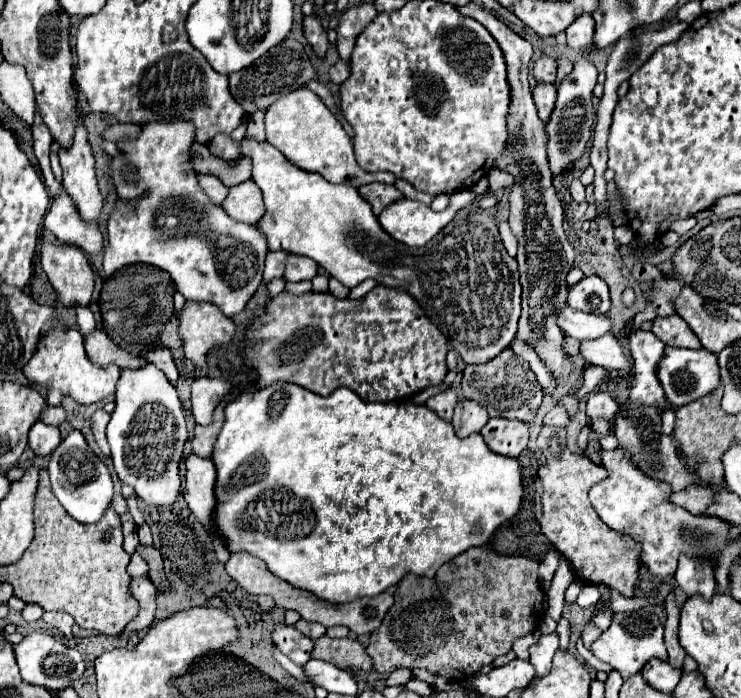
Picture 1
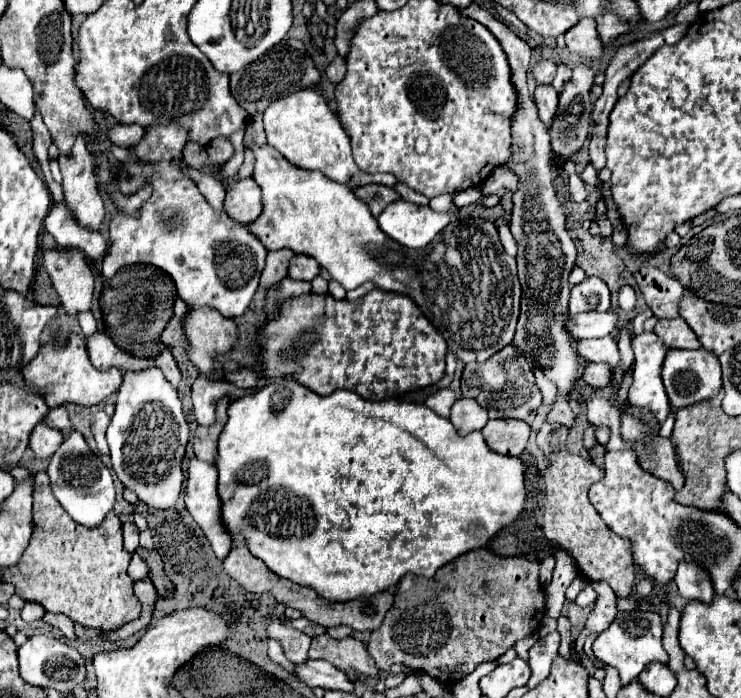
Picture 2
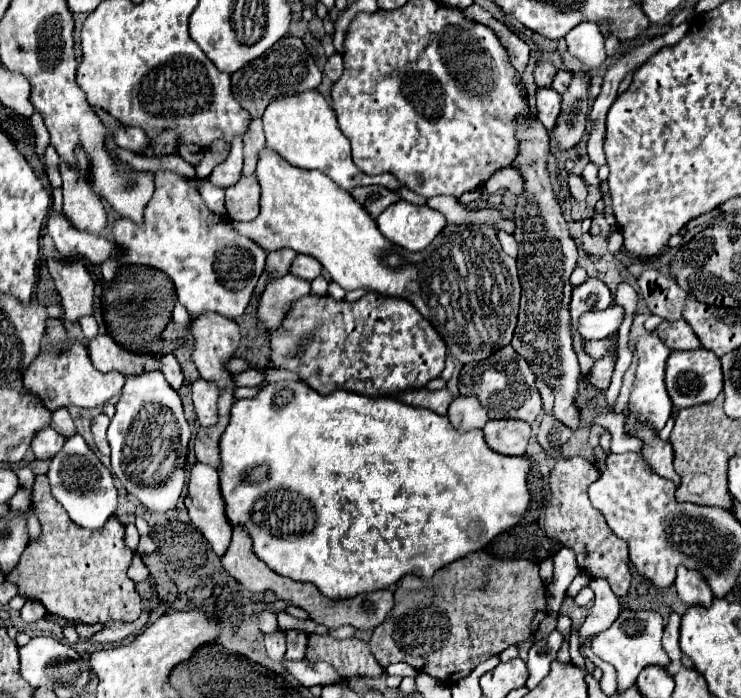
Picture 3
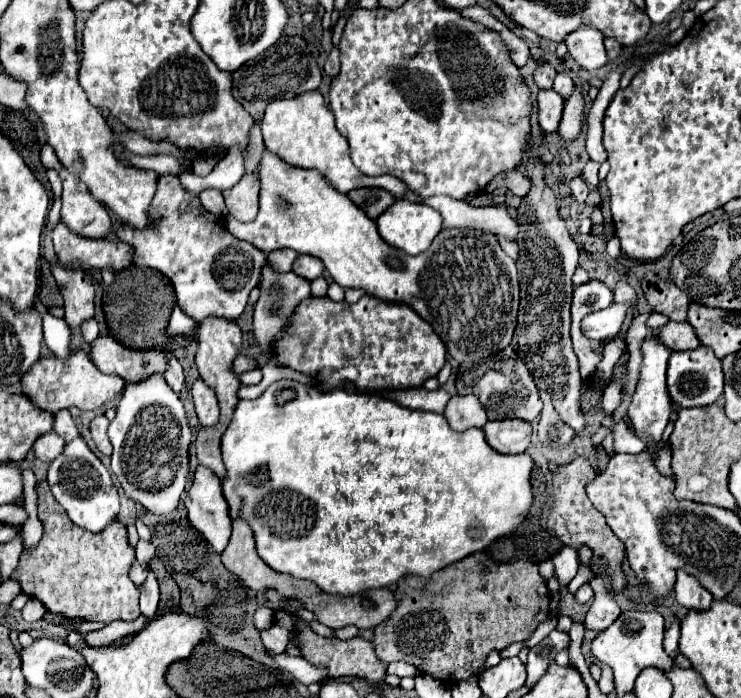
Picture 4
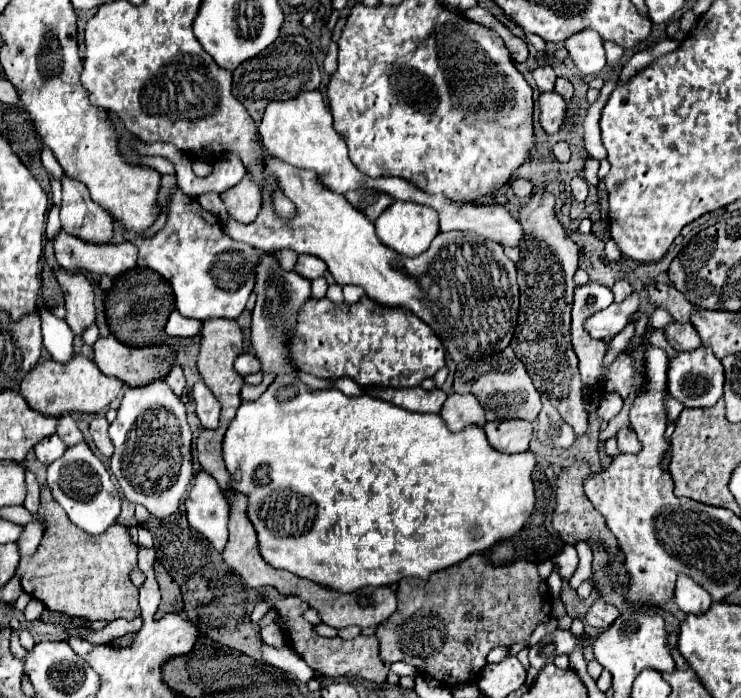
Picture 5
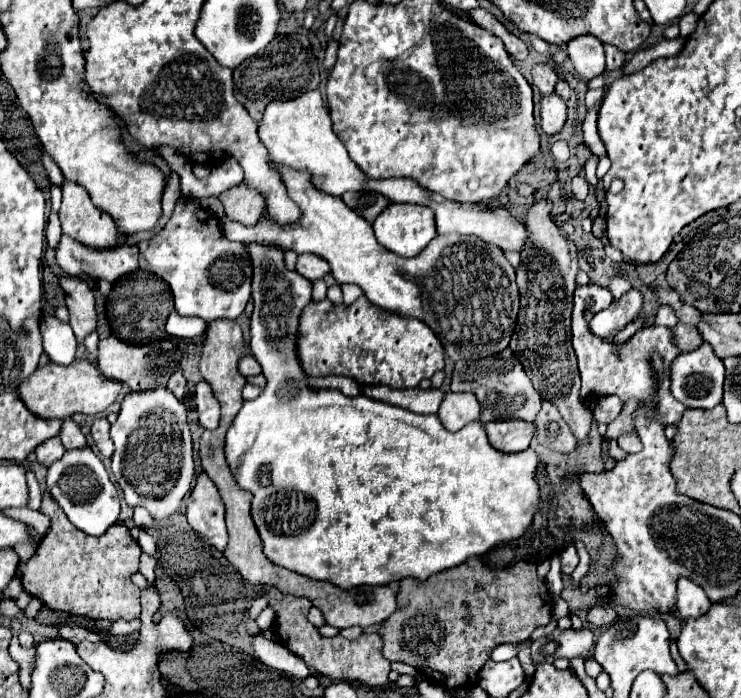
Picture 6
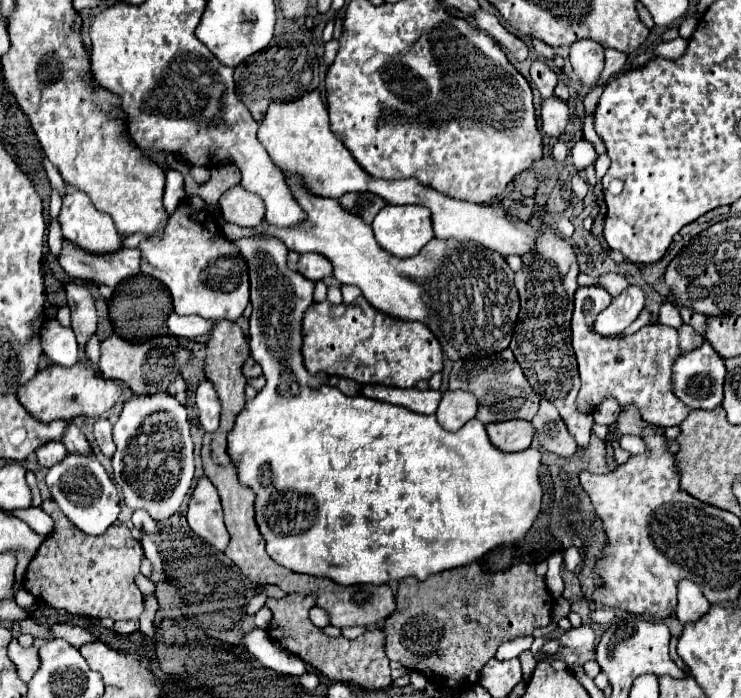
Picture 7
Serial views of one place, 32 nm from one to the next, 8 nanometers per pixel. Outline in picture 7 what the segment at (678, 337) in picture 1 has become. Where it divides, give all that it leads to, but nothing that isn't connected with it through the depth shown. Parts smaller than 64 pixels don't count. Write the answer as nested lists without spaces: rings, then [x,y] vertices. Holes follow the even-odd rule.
[[[684,324],[680,330],[678,330],[678,344],[680,344],[680,348],[684,350],[684,352],[688,352],[688,350],[694,350],[694,348],[698,348],[698,346],[702,346],[704,344],[704,338],[690,326],[690,324]]]

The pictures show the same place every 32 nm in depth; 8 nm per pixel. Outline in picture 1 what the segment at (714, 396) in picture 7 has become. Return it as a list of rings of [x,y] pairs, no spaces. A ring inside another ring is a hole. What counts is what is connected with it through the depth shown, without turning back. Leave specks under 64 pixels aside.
[[[666,348],[664,360],[660,362],[660,384],[664,384],[666,398],[674,408],[700,400],[700,398],[712,394],[720,386],[718,358],[716,358],[716,354],[708,352],[706,348],[700,348],[700,350]]]

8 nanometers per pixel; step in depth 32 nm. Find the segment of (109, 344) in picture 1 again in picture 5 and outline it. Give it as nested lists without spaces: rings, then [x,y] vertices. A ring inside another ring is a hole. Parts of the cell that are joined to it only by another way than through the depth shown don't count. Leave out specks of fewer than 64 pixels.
[[[114,336],[108,338],[98,338],[98,342],[94,344],[94,362],[100,368],[102,374],[106,376],[114,376],[118,380],[122,380],[124,384],[128,384],[130,388],[140,388],[140,386],[148,386],[156,380],[164,382],[172,362],[176,360],[176,350],[170,344],[152,344],[152,346],[142,346],[142,348],[134,348],[134,346],[126,346],[120,340],[116,340]]]

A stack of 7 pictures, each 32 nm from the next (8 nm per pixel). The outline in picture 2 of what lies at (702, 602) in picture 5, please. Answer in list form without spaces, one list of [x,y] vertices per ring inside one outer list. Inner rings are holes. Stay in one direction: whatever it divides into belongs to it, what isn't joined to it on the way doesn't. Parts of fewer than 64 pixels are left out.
[[[680,562],[678,572],[676,572],[676,576],[674,576],[674,582],[676,582],[676,586],[678,586],[680,596],[682,596],[686,602],[700,600],[700,602],[704,602],[704,604],[710,604],[712,598],[714,598],[712,584],[710,584],[710,580],[708,580],[708,574],[706,574],[702,568],[692,568],[692,564]]]

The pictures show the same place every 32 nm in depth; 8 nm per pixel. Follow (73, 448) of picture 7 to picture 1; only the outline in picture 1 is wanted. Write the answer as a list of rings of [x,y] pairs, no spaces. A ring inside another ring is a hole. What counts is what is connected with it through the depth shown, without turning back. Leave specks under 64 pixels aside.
[[[48,406],[48,410],[46,410],[44,416],[42,416],[42,422],[60,428],[60,426],[66,424],[68,420],[66,420],[66,412],[64,412],[62,406]]]

